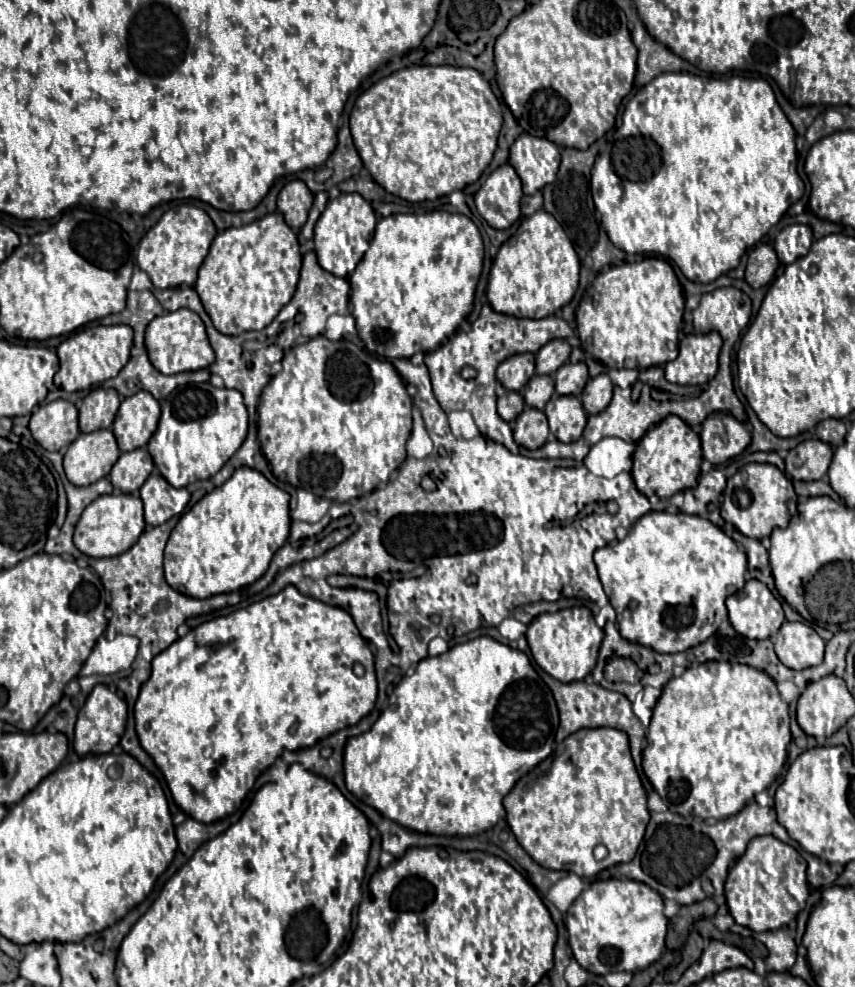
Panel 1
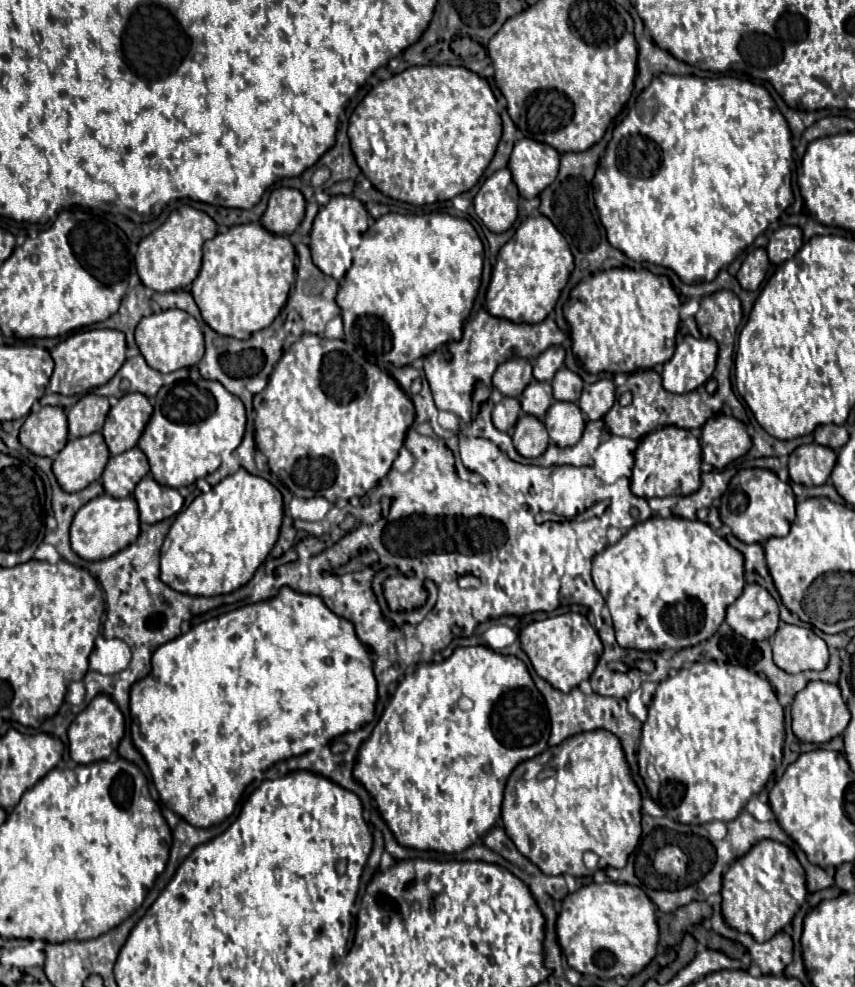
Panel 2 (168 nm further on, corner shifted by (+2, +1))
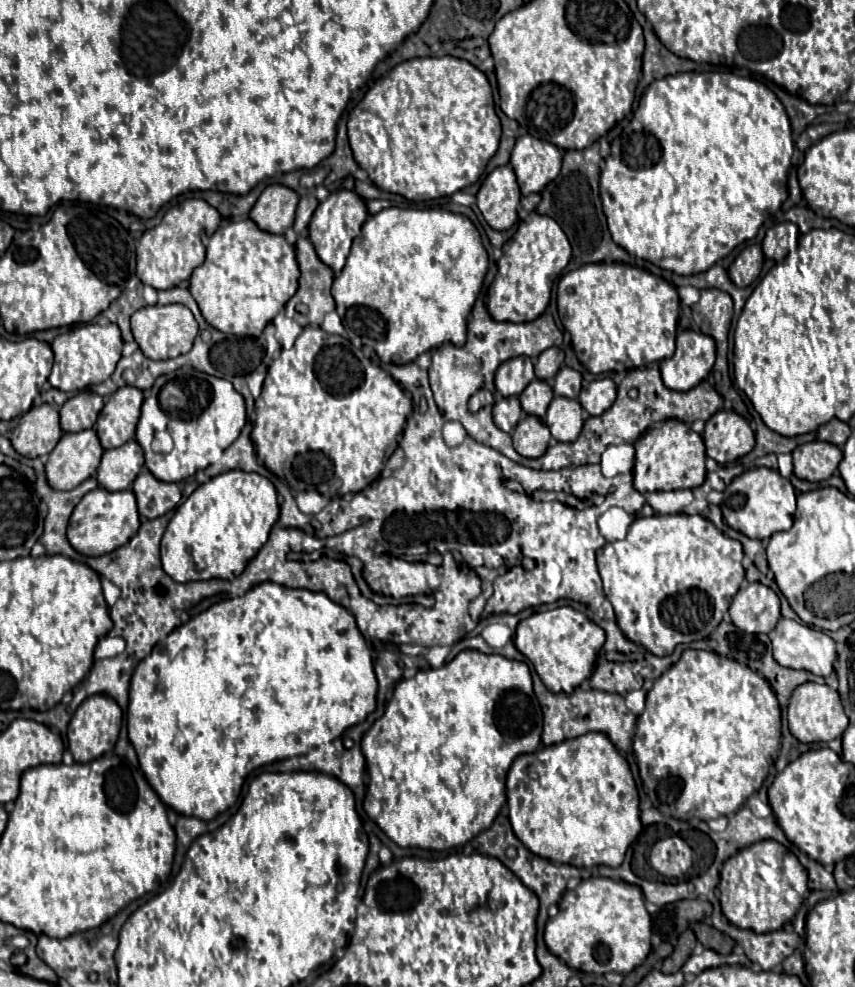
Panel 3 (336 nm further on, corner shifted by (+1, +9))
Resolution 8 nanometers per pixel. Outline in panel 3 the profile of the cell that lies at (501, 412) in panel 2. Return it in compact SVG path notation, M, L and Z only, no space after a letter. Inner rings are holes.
M503 397L493 405L493 421L503 431L511 431L521 419L521 413L523 409L517 397Z

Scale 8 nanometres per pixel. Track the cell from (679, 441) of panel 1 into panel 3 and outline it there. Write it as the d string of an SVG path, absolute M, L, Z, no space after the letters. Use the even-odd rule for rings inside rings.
M677 419L663 421L649 429L635 441L635 467L633 485L639 493L645 491L671 491L695 489L705 481L705 445L701 435L691 431L689 425Z

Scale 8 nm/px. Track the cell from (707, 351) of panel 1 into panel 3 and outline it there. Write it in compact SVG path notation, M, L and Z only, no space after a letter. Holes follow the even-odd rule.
M681 331L677 335L675 355L661 361L661 377L669 389L689 391L709 375L713 363L713 337L695 331Z

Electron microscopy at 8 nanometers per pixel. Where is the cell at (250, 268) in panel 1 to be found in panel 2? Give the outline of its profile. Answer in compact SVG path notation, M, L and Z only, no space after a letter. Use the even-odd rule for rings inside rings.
M260 223L234 225L204 243L202 269L190 293L212 331L248 339L268 327L284 307L294 283L294 261L296 251L288 237L276 237Z

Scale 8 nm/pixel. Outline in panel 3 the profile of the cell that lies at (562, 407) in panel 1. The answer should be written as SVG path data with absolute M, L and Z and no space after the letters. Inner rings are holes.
M555 397L547 409L545 423L557 441L575 441L583 427L583 409L577 399Z

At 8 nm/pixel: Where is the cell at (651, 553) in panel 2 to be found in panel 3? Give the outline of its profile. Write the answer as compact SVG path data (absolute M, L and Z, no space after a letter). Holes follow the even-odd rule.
M651 515L637 517L623 541L605 543L597 551L597 567L603 589L617 615L617 625L625 637L643 645L653 655L671 655L677 645L705 639L721 623L733 595L745 579L745 569L731 553L743 553L741 543L723 535L709 519L701 515Z

